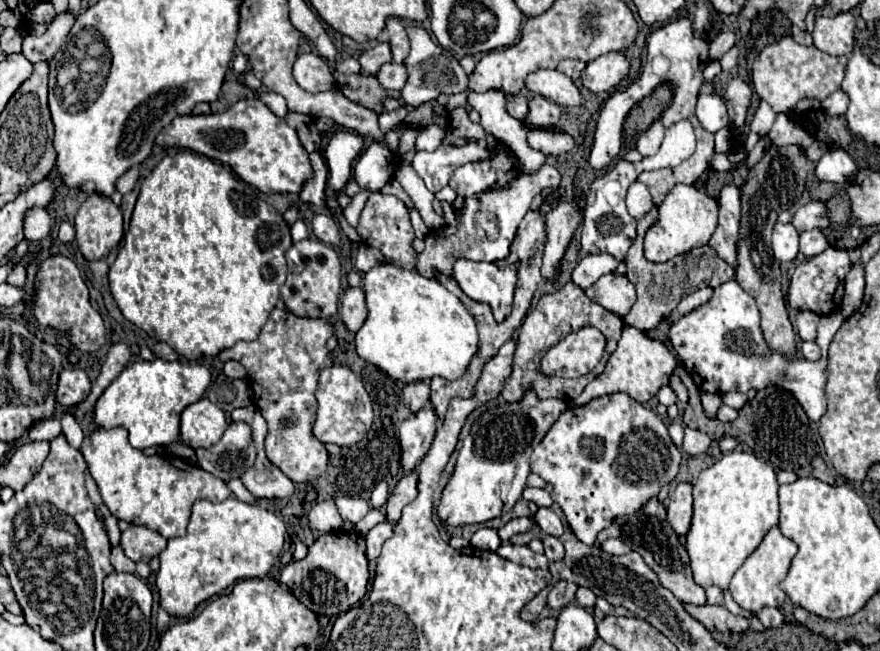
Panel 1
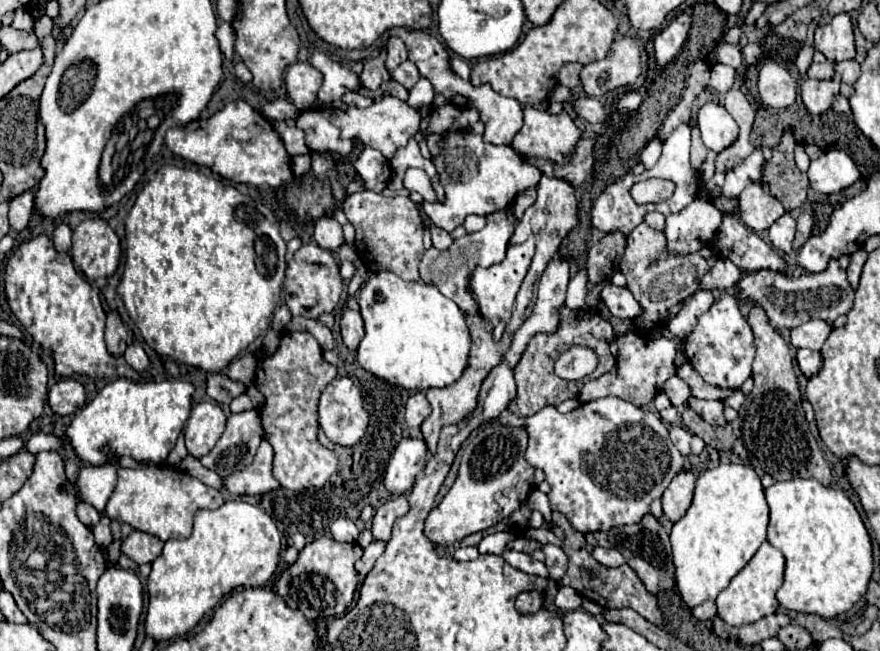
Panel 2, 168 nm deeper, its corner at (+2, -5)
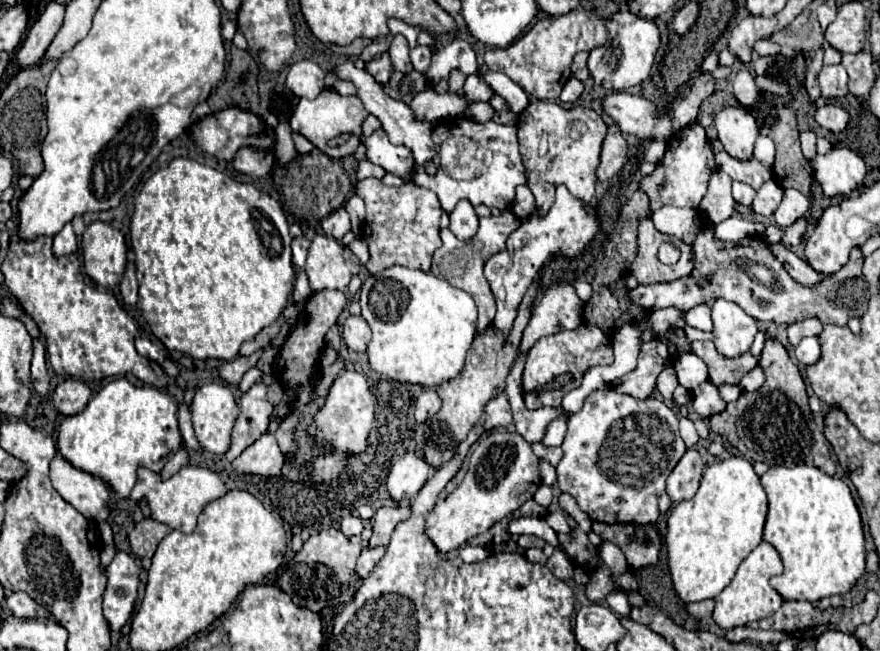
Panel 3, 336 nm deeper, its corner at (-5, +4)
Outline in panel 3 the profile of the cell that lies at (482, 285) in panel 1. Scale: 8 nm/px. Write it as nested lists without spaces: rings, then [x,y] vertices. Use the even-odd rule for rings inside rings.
[[[556,186],[555,202],[545,218],[527,218],[521,222],[513,238],[509,238],[509,248],[505,252],[499,252],[491,256],[485,262],[485,278],[491,284],[493,296],[497,300],[497,314],[493,324],[507,336],[513,328],[513,320],[517,316],[517,306],[521,304],[523,294],[527,292],[531,280],[537,276],[541,266],[555,254],[563,254],[567,258],[579,256],[585,246],[593,240],[597,232],[597,210],[581,206],[579,200],[575,200],[565,186]]]

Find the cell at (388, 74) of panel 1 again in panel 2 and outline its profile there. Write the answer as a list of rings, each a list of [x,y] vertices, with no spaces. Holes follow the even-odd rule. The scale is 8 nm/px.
[[[406,61],[396,71],[392,71],[392,79],[402,83],[406,89],[412,89],[414,83],[420,79],[420,73],[418,73],[418,67],[412,61]]]

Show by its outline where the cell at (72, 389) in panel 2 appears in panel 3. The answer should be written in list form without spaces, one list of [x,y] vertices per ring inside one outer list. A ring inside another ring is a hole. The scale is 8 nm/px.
[[[67,378],[65,382],[57,384],[53,392],[53,404],[61,414],[73,416],[87,406],[89,396],[91,396],[91,390],[85,382],[77,378]]]

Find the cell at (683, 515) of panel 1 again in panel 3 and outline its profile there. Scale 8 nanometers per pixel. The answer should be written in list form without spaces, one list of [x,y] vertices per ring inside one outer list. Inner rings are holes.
[[[689,448],[667,478],[667,494],[673,500],[673,504],[691,500],[699,488],[701,476],[703,476],[701,456],[697,450]]]

